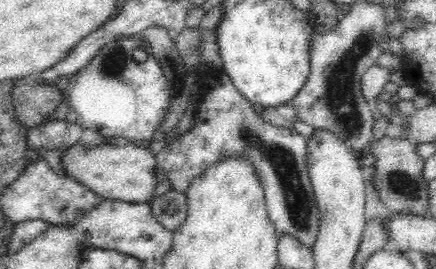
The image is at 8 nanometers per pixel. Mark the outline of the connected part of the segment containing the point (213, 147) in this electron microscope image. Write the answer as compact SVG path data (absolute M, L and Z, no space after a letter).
M207 68L206 72L195 76L199 83L200 101L196 104L195 109L191 111L187 124L177 138L170 141L155 156L157 168L164 171L165 178L169 182L170 188L168 190L172 189L176 192L185 193L195 176L202 174L210 164L233 155L248 157L253 164L261 187L264 189L267 215L276 234L278 236L292 235L305 247L313 248L318 236L320 216L316 197L308 176L308 163L306 163L307 140L304 136L296 133L294 129L280 128L262 120L260 115L254 111L252 103L238 92L224 71Z

